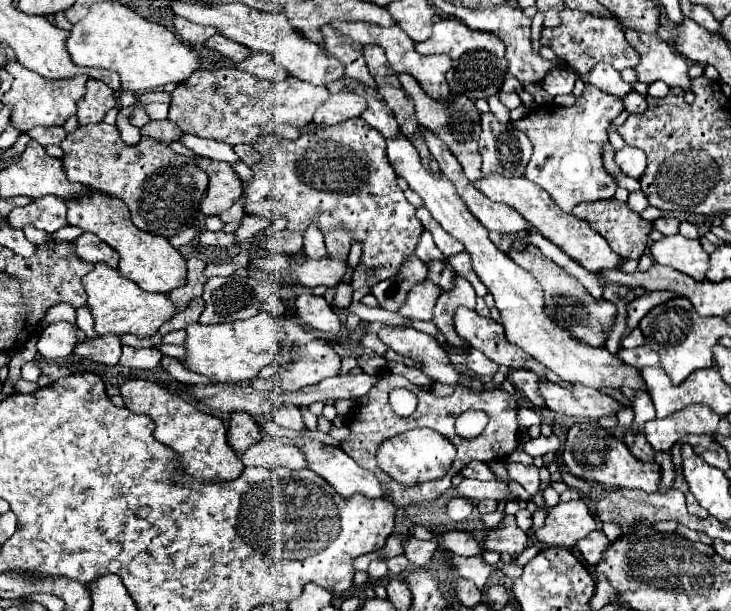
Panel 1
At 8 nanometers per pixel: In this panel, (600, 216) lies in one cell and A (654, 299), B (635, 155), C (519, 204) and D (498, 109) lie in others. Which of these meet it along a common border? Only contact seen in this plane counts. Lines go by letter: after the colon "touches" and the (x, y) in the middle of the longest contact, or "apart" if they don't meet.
A: apart
B: apart
C: touches (600, 234)
D: apart

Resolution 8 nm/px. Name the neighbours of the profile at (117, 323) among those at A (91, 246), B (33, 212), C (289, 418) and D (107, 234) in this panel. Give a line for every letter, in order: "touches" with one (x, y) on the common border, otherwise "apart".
A: touches (106, 264)
B: apart
C: apart
D: touches (138, 285)

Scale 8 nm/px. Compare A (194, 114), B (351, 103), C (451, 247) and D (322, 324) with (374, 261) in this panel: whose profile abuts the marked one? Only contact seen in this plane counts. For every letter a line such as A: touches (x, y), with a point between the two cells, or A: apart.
A: touches (258, 137)
B: touches (335, 124)
C: touches (419, 219)
D: apart

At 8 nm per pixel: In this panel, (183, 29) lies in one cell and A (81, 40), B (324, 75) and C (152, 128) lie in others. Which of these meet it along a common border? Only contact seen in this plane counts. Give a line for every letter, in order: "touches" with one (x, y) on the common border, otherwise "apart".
A: touches (180, 37)
B: touches (197, 23)
C: apart

